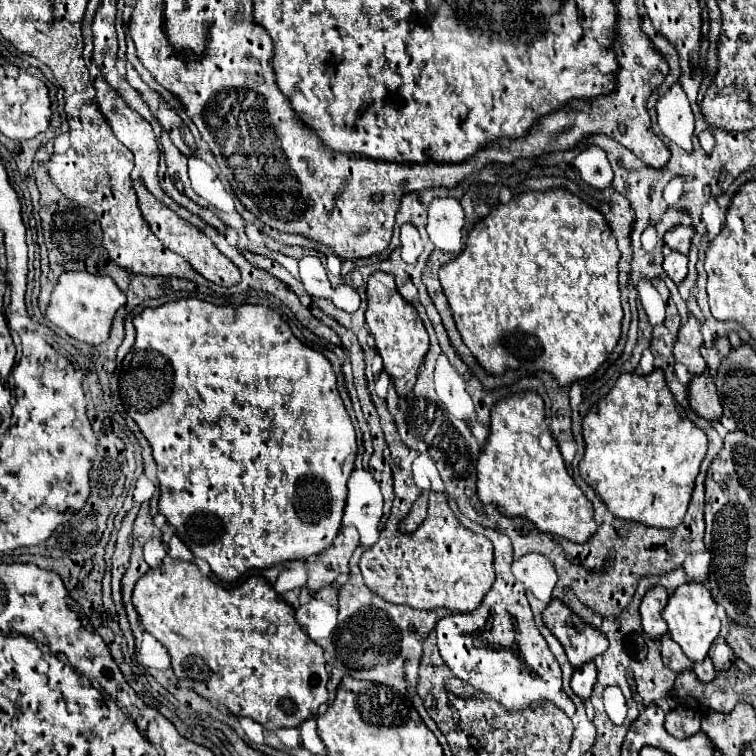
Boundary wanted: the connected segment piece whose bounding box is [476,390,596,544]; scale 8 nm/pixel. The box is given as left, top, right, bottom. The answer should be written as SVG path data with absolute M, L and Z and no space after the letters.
M534 390L512 394L494 404L490 418L490 434L476 462L480 502L494 504L504 516L528 518L540 532L556 534L576 544L586 542L596 532L592 502L566 472L557 441L553 436L549 438L540 394Z

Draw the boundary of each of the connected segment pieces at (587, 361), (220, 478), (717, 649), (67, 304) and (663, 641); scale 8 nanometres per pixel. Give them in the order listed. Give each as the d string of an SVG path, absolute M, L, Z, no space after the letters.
M552 188L546 192L524 192L520 196L514 196L510 202L501 203L490 208L490 214L484 216L474 224L474 228L468 234L466 248L452 258L446 266L440 270L440 284L444 290L444 296L448 304L452 306L452 316L456 322L456 328L460 330L460 336L464 344L472 350L474 358L478 364L490 372L490 374L502 374L506 368L526 368L526 370L546 370L556 376L560 386L568 386L576 380L582 380L598 370L602 362L608 360L612 354L618 338L620 338L620 322L622 322L622 306L620 306L620 290L618 290L618 260L620 260L620 250L614 242L614 234L604 220L604 216L580 200L578 196L562 190L562 188Z
M182 298L176 302L168 302L158 308L146 308L142 314L134 318L136 326L136 344L126 354L122 372L120 372L120 398L128 416L140 426L142 434L148 438L152 446L154 460L158 464L158 480L160 480L160 512L166 516L168 524L174 526L178 538L182 542L192 544L190 550L196 558L202 558L210 564L212 572L220 578L232 582L240 574L252 568L270 568L272 564L290 562L294 558L308 558L326 550L336 538L344 502L346 502L346 482L354 468L356 460L356 432L352 420L342 404L342 398L336 388L336 374L328 358L308 346L304 346L290 330L290 326L280 318L278 312L266 306L244 304L238 308L232 306L214 306L210 302Z
M726 642L714 644L714 646L710 648L710 658L712 658L716 670L728 670L728 668L734 664L734 660L736 660L732 648L730 648Z
M66 272L60 276L52 292L46 316L54 326L62 328L68 336L96 346L108 340L114 314L124 304L126 294L110 280L110 276L96 276L90 272Z
M668 634L660 638L660 646L662 646L662 660L670 670L682 672L692 668L692 662L686 658L686 654L682 654L682 650L678 650L678 644Z

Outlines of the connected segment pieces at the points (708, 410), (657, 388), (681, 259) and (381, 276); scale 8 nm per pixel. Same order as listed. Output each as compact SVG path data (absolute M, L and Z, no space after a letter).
M706 374L694 376L688 384L688 404L690 408L706 418L706 420L718 420L722 416L722 406L716 394L714 380Z
M654 370L646 376L638 376L636 372L632 374L622 374L616 384L610 388L610 392L596 404L596 408L592 408L584 420L582 420L582 436L586 442L586 450L584 450L584 458L580 460L580 476L586 480L586 484L590 484L594 488L594 492L602 498L602 502L612 510L614 516L624 518L624 520L636 520L640 524L646 526L664 526L664 528L674 528L684 520L684 514L688 510L690 498L692 498L692 490L694 490L694 480L698 476L698 468L706 456L706 434L692 422L688 420L688 416L684 414L682 406L676 402L676 398L672 396L672 392L668 390L666 382L664 382L664 372L662 370Z
M670 252L668 256L666 256L666 260L664 260L664 270L666 270L666 274L676 282L676 284L680 284L684 278L686 278L686 264L688 264L688 258L684 256L684 254L680 254L680 252Z
M374 272L366 282L368 310L366 324L376 340L376 350L384 360L384 370L392 376L398 394L410 394L418 378L418 368L428 352L428 334L416 312L416 308L406 302L394 284L394 276L386 272Z

